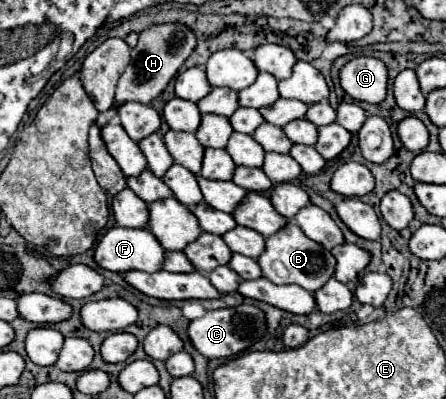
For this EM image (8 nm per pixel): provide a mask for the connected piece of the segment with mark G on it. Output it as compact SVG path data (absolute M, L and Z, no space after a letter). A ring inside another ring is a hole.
M359 56L339 70L341 88L355 100L379 104L387 94L387 68L381 60Z

